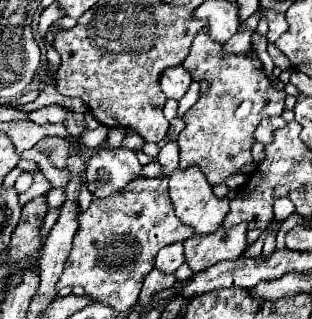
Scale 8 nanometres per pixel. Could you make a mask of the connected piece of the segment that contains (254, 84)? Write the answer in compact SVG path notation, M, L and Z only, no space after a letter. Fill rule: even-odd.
M202 28L198 32L198 36L192 42L190 54L186 56L186 60L182 64L192 74L194 80L208 80L210 82L210 90L206 94L200 94L198 102L184 114L186 126L180 132L180 136L178 136L180 168L192 166L192 164L200 166L204 170L204 174L208 176L208 182L212 186L220 184L220 182L226 182L228 178L232 178L234 174L238 174L242 166L246 166L246 164L252 162L250 148L252 148L252 142L254 142L254 130L256 130L256 126L260 124L262 118L280 116L282 110L284 110L286 92L284 90L276 90L270 84L264 68L260 68L258 64L262 64L262 62L256 58L256 54L252 54L252 56L224 54L222 52L222 44L210 40L206 28Z

